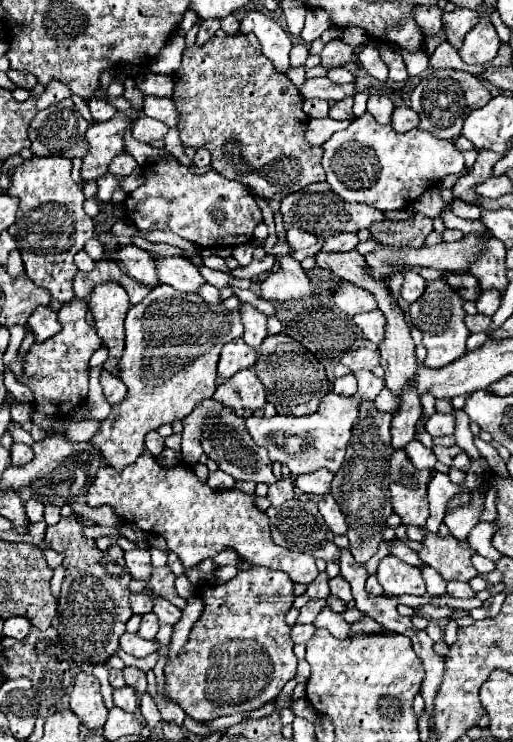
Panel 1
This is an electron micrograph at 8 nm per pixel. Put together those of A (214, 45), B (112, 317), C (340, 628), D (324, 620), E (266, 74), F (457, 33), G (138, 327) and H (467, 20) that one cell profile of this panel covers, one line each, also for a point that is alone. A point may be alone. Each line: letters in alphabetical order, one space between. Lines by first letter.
A E
B
C D
F H
G

